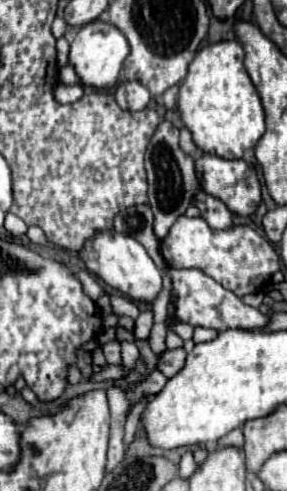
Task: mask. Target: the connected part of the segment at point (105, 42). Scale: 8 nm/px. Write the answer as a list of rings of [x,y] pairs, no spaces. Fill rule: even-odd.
[[[93,20],[81,26],[75,40],[71,42],[69,64],[75,68],[77,76],[81,78],[81,84],[87,84],[93,88],[111,88],[119,80],[119,70],[127,56],[129,56],[129,44],[123,32],[109,22]]]

